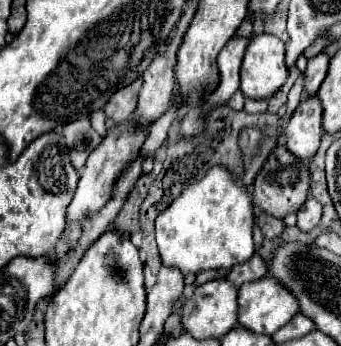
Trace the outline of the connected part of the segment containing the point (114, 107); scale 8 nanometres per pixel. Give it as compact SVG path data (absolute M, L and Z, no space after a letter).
M137 78L133 84L117 90L117 94L113 94L113 98L103 108L107 118L111 118L115 124L121 124L125 118L129 118L129 114L135 110L141 84L143 84L143 80Z

